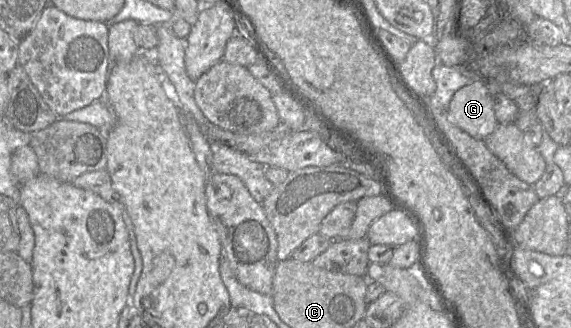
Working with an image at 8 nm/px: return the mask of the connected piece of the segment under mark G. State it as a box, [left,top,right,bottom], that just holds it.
[448,78,498,140]

